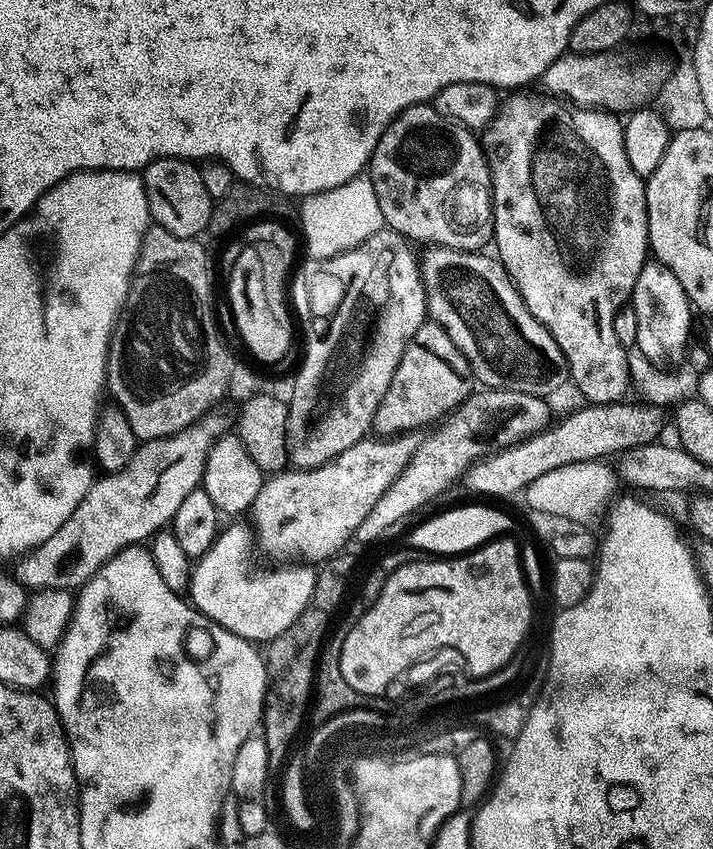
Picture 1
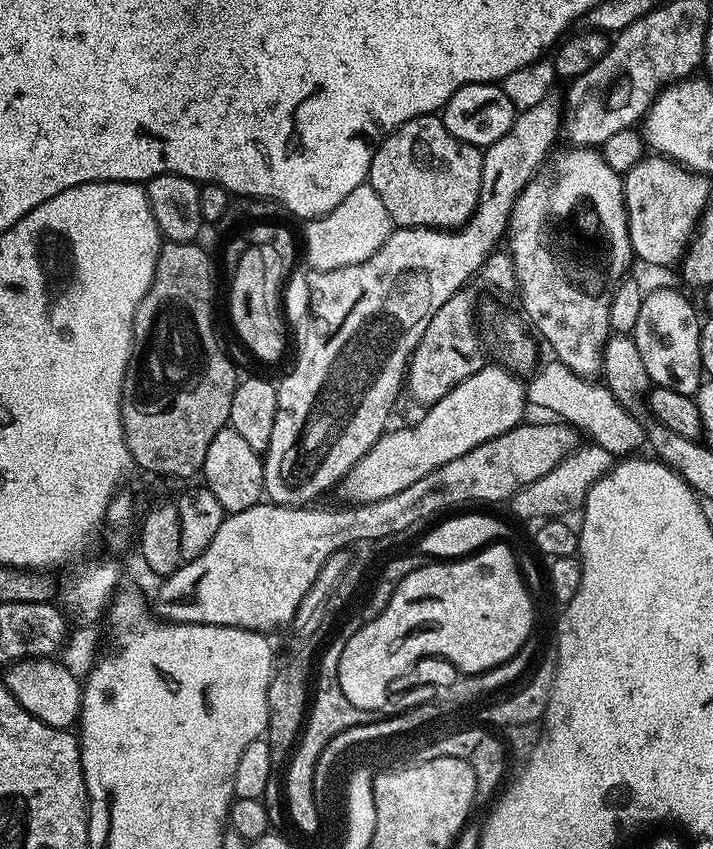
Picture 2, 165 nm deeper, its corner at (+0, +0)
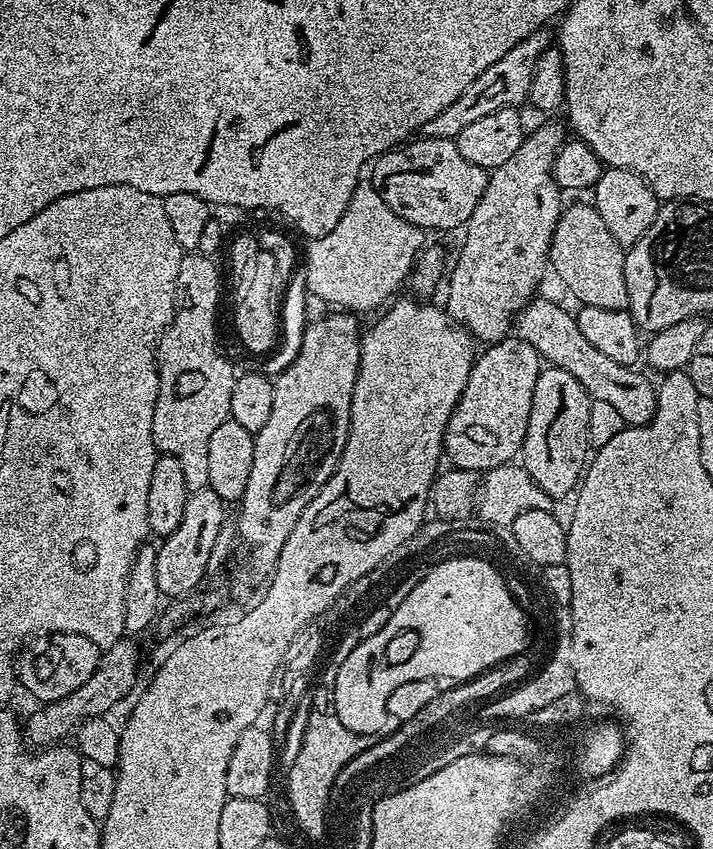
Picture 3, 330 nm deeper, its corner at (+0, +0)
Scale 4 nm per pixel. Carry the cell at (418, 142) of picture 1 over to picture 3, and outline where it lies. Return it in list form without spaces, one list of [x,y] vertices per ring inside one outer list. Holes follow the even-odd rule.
[[[433,136],[416,138],[391,152],[382,153],[371,168],[370,183],[398,218],[421,230],[433,228],[436,232],[444,232],[447,228],[460,230],[467,225],[470,214],[474,214],[474,206],[478,206],[486,190],[489,177],[485,168],[466,162],[466,158],[458,154],[455,140]]]

